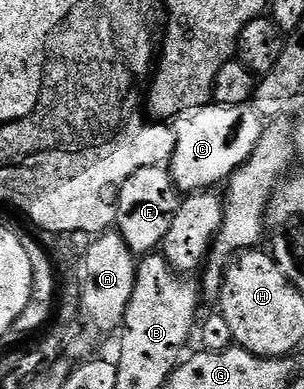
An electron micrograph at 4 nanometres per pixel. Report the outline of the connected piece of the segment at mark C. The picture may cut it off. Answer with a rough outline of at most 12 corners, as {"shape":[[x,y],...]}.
{"shape":[[207,104],[168,169],[186,196],[221,187],[264,129],[250,104]]}

